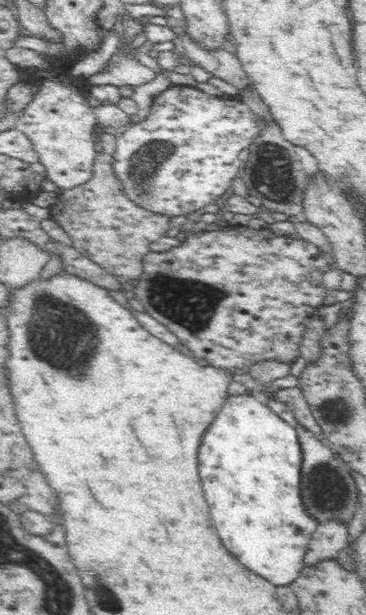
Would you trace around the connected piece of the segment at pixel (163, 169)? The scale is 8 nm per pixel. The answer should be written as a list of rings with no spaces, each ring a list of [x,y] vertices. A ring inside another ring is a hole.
[[[171,83],[170,87],[154,97],[144,121],[128,121],[115,128],[113,171],[125,196],[136,205],[170,218],[190,214],[220,204],[230,193],[232,180],[240,177],[242,171],[239,153],[252,145],[260,131],[262,128],[257,115],[237,97],[215,97],[192,86]]]

